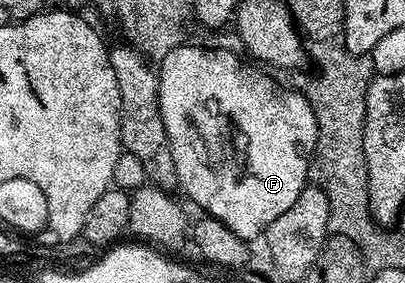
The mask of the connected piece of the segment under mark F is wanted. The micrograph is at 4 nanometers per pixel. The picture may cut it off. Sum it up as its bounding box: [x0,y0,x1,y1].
[156,45,317,241]

